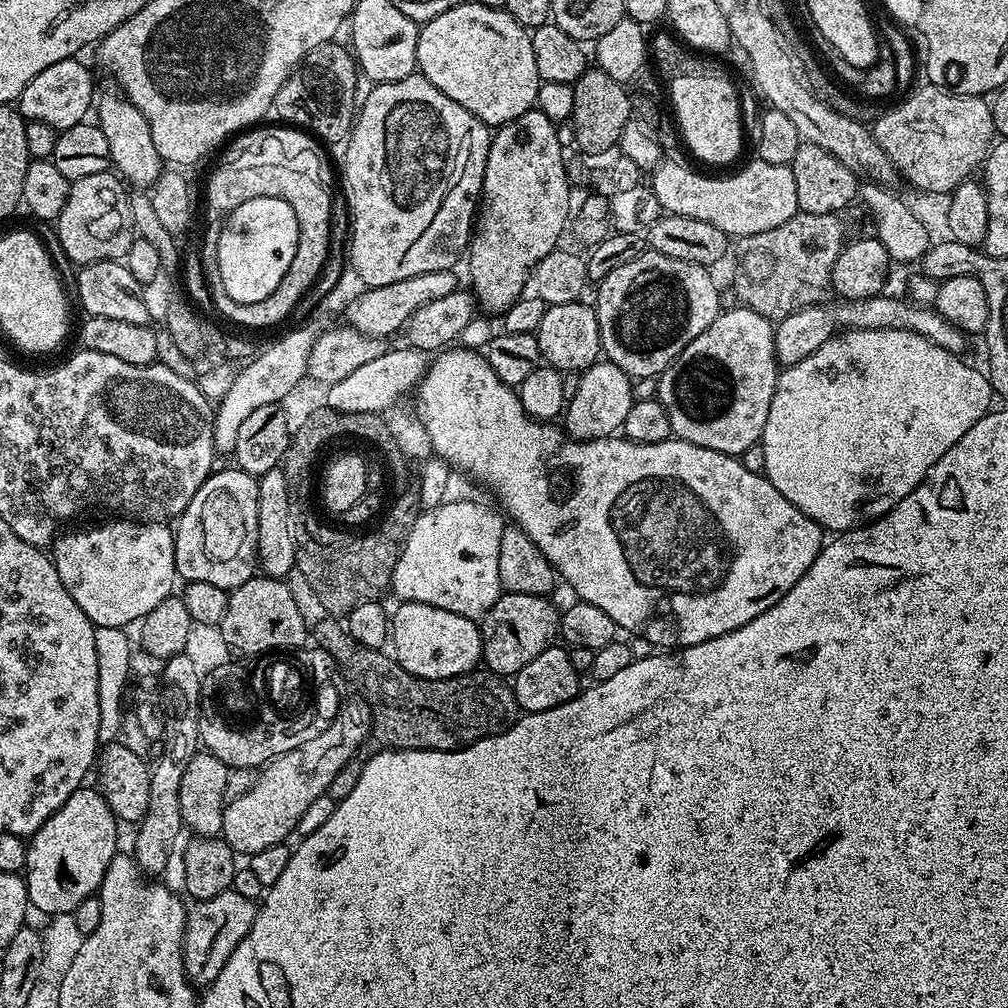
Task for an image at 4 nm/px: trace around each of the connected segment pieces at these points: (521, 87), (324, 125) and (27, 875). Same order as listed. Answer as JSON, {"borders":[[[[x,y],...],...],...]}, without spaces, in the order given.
{"borders":[[[[462,2],[433,20],[418,34],[416,66],[446,98],[466,106],[482,123],[489,126],[509,124],[514,118],[536,108],[542,83],[534,66],[534,46],[529,29],[522,27],[503,8]]],[[[329,42],[314,46],[314,50],[307,52],[296,69],[288,75],[282,90],[278,90],[275,115],[280,115],[285,125],[307,130],[321,141],[343,141],[352,131],[358,111],[356,76],[358,77],[358,65],[353,53],[345,45]]],[[[82,786],[66,802],[62,802],[60,809],[27,841],[28,853],[24,863],[24,883],[28,885],[28,903],[33,909],[45,912],[45,917],[73,913],[76,907],[86,898],[97,895],[100,883],[106,874],[106,866],[110,866],[110,858],[114,858],[118,851],[116,845],[116,815],[110,810],[106,798],[95,787]]]]}

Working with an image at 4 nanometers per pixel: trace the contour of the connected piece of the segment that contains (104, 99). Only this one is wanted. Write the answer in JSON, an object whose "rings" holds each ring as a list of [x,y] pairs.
{"rings":[[[111,87],[106,89],[101,96],[99,93],[94,104],[95,123],[99,124],[102,134],[106,134],[110,142],[111,167],[133,189],[151,189],[161,174],[162,161],[154,146],[154,134],[150,134],[150,122],[146,122],[142,110],[138,110],[138,106],[131,104],[119,87]]]}

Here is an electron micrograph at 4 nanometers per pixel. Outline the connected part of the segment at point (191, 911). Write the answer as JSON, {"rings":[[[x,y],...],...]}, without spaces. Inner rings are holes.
{"rings":[[[231,890],[209,900],[195,901],[188,908],[184,927],[184,969],[191,984],[203,990],[216,981],[230,954],[234,954],[238,942],[246,938],[257,911],[257,901],[244,898]]]}

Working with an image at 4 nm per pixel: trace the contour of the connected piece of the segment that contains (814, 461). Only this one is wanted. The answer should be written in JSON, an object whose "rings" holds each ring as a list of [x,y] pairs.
{"rings":[[[848,330],[843,334],[833,336],[831,340],[818,346],[818,350],[810,354],[810,358],[802,358],[802,362],[784,368],[777,375],[774,398],[770,402],[770,414],[766,418],[762,437],[766,454],[763,475],[768,477],[768,481],[778,490],[778,494],[782,494],[782,498],[794,502],[794,506],[798,506],[802,514],[815,520],[829,533],[849,532],[851,528],[859,528],[862,524],[870,524],[878,517],[884,516],[898,502],[902,502],[906,494],[914,491],[924,481],[929,470],[938,462],[938,458],[942,458],[942,454],[946,454],[946,450],[950,450],[950,446],[954,446],[954,442],[958,442],[958,438],[962,438],[962,434],[966,434],[966,430],[970,430],[974,422],[987,416],[993,407],[994,393],[987,375],[981,369],[979,372],[978,369],[971,368],[970,365],[963,364],[960,360],[963,359],[957,353],[948,352],[942,346],[932,344],[926,338],[913,332]]]}

